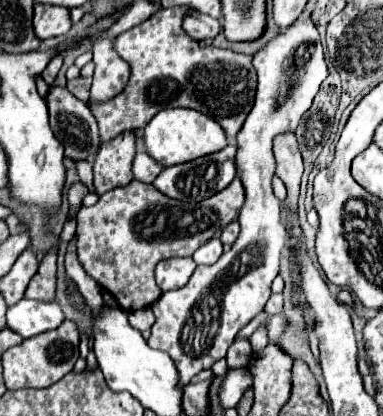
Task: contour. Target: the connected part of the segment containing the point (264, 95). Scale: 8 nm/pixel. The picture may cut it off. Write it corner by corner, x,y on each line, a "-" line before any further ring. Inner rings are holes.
304,16
278,34
254,56
254,68
258,72
256,102
236,140
238,176
246,190
246,202
238,216
242,228
240,236
216,264
198,266
186,286
164,292
152,306
156,322
150,328
148,346
170,354
176,362
182,386
186,386
194,374
208,370
216,360
226,356
236,334
264,310
270,298
270,274
274,278
278,276
278,260
286,246
286,228
282,224
282,202
272,192
276,170
272,142
274,136
296,130
300,118
312,106
320,84
328,76
322,44
312,20
-
300,46
306,46
310,60
298,68
296,50

